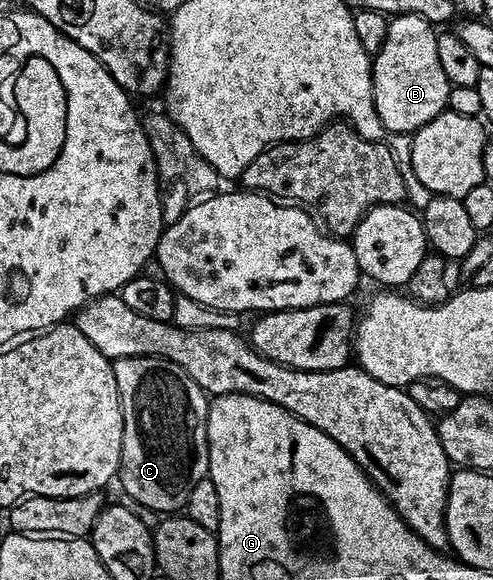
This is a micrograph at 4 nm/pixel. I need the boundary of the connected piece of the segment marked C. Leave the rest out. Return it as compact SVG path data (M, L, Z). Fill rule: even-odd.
M156 356L114 361L123 411L123 441L117 475L125 490L158 514L175 514L186 505L189 490L208 479L208 393L177 362Z

